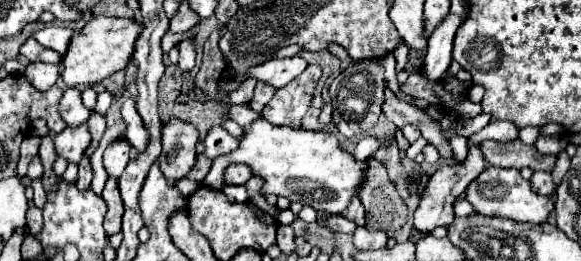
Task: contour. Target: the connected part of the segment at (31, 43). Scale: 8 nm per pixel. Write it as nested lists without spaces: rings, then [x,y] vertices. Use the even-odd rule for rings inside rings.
[[[30,37],[30,39],[22,45],[20,53],[22,53],[24,57],[28,57],[30,61],[56,63],[56,65],[60,65],[60,61],[62,61],[62,55],[58,55],[56,51],[50,51],[50,49],[46,49],[46,47],[42,47],[34,37]]]

